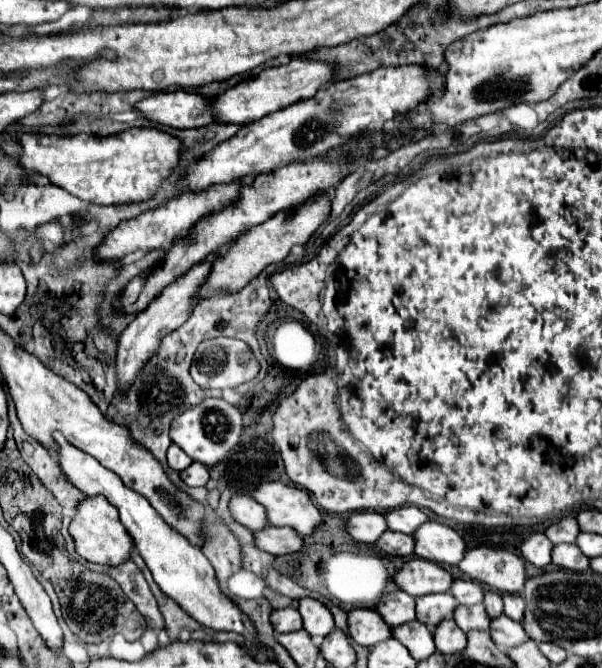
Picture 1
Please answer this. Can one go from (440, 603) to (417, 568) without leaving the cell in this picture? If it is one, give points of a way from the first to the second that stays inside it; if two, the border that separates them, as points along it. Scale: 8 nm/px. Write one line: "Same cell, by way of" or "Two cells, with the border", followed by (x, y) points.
Two cells, with the border (416, 599), (421, 596), (426, 596), (427, 594), (445, 593), (450, 591)

